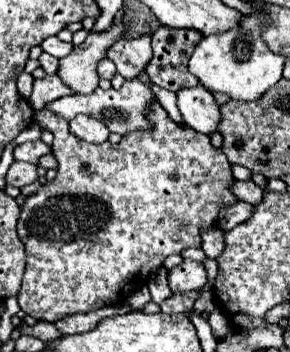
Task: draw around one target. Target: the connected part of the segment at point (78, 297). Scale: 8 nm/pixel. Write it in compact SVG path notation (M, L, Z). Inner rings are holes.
M160 103L154 105L154 109L150 109L150 113L154 113L154 117L150 117L150 121L154 121L154 133L136 133L134 131L134 133L126 133L118 145L112 145L112 143L94 145L94 143L86 143L86 141L74 137L68 131L68 121L64 117L60 117L60 115L48 111L48 109L38 111L36 123L42 129L48 129L48 131L54 133L52 147L54 147L54 157L58 159L58 175L52 181L42 183L42 187L34 195L26 197L26 201L22 205L20 219L18 219L18 237L22 239L22 243L26 247L26 253L28 253L28 263L26 263L26 271L24 271L20 293L18 293L18 305L32 319L56 323L56 321L60 321L68 315L88 313L88 311L112 305L114 301L126 299L134 289L140 287L140 283L148 281L148 277L162 265L162 261L168 255L180 253L186 247L200 247L200 229L202 227L212 227L218 221L218 211L220 211L222 203L228 205L228 203L236 201L234 195L230 193L230 181L234 179L232 173L230 173L230 163L228 163L226 155L220 149L212 147L210 137L206 137L206 135L202 135L202 133L198 133L190 127L180 129L174 121L170 121L168 113L160 107Z

